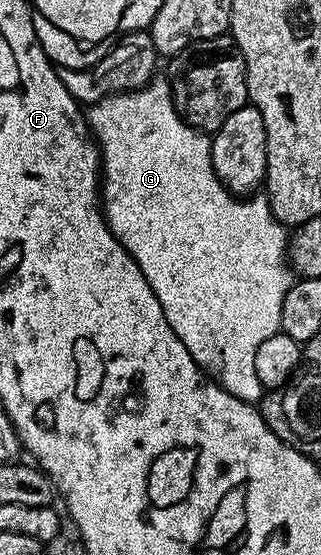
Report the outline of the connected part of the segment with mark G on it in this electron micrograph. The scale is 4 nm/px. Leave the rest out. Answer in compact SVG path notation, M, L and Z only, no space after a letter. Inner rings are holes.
M156 76L151 79L147 85L139 90L128 90L126 92L112 92L106 95L100 102L94 103L86 111L87 125L91 128L91 133L99 148L99 161L101 163L101 209L104 218L107 220L107 227L113 232L115 239L121 243L129 252L129 256L133 256L133 260L137 260L137 268L141 268L141 273L145 275L145 280L149 280L149 288L153 288L153 296L157 296L157 300L161 300L161 312L165 312L165 320L169 320L169 328L173 328L173 332L177 332L177 340L181 340L181 344L185 344L185 348L189 352L189 356L193 356L193 360L201 367L210 377L214 378L225 392L229 392L233 396L237 396L237 400L245 400L252 404L259 404L263 401L264 389L261 380L257 380L257 367L253 365L253 359L257 357L257 348L261 348L261 344L265 344L265 340L269 340L269 336L280 333L281 330L281 312L285 308L285 296L289 292L293 281L293 271L289 265L289 230L282 222L277 220L277 216L273 216L271 205L263 196L236 196L230 190L226 190L221 184L221 180L217 176L217 172L213 168L213 160L211 159L211 138L204 131L195 130L185 121L177 112L175 101L171 95L171 85L168 84L166 77Z

